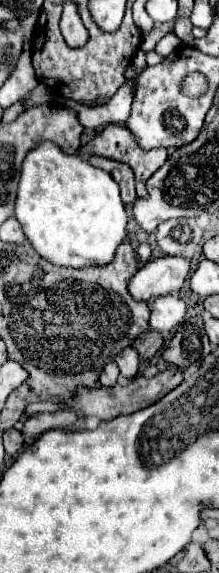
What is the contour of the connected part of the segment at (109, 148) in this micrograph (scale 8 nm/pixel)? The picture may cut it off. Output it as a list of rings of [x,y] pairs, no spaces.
[[[108,124],[96,138],[78,150],[78,156],[104,156],[116,162],[124,162],[134,170],[136,180],[148,180],[164,162],[166,148],[142,150],[130,130],[122,124]]]

